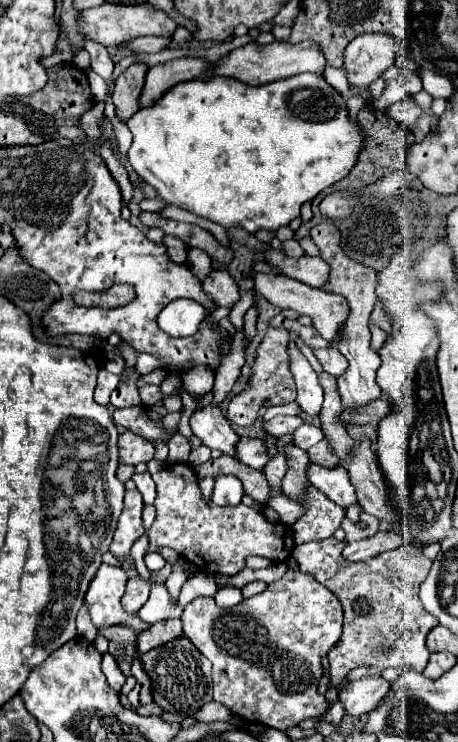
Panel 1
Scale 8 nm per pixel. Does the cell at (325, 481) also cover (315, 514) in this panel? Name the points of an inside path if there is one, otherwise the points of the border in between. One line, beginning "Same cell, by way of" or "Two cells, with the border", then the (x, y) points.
Two cells, with the border (309, 484), (317, 487), (318, 491), (321, 491), (328, 499), (331, 499), (345, 510)

